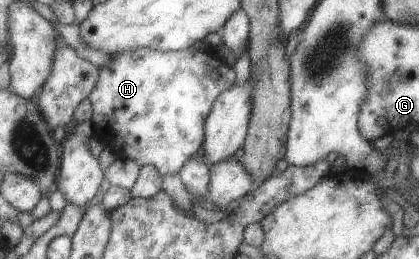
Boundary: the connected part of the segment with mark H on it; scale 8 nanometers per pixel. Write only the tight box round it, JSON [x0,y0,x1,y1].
[87,48,235,176]

